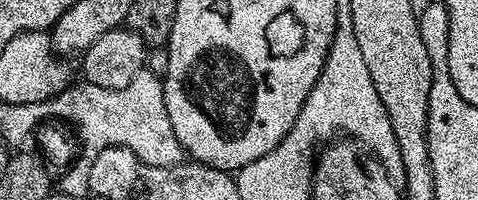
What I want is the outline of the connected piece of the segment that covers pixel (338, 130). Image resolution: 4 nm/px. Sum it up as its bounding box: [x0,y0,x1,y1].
[299,18,403,180]

